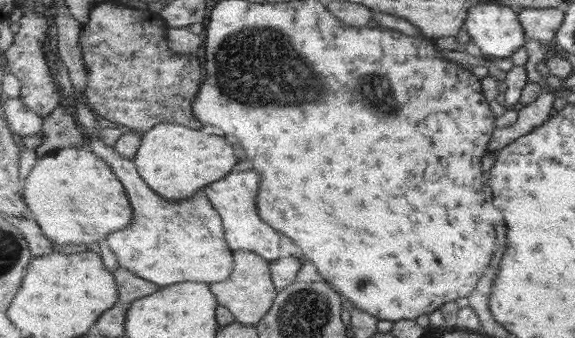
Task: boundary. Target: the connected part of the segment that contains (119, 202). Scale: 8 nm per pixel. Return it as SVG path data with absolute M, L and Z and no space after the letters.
M86 146L61 148L38 159L24 187L23 197L30 212L34 214L44 235L54 244L86 244L93 247L98 240L106 240L114 232L124 230L134 216L133 206L122 181L103 158Z

